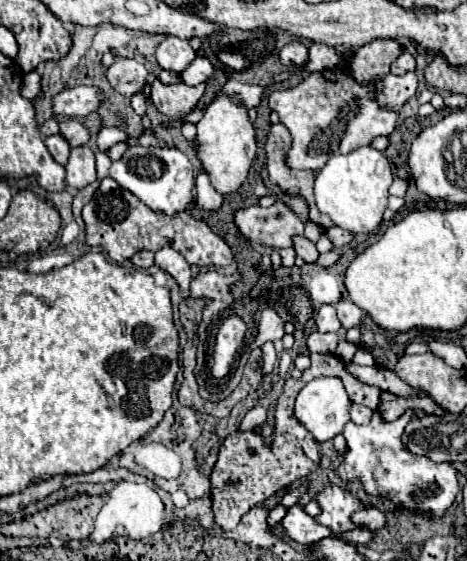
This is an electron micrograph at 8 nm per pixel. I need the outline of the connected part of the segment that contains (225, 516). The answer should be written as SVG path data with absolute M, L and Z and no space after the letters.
M310 353L310 367L302 373L300 379L286 379L282 397L276 405L276 425L274 425L274 443L272 447L266 447L262 441L262 435L258 431L240 433L234 431L228 435L220 449L218 449L218 461L210 475L210 499L212 499L212 513L214 521L222 531L232 531L240 517L248 513L248 509L262 505L264 499L274 495L276 491L288 487L296 479L312 473L320 463L318 443L314 437L304 431L304 427L294 417L294 399L298 391L316 377L350 377L344 363L336 355L322 355L322 353Z

